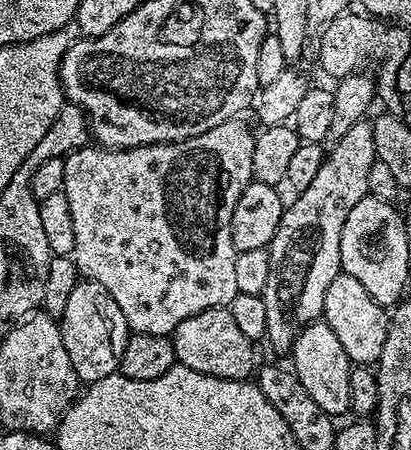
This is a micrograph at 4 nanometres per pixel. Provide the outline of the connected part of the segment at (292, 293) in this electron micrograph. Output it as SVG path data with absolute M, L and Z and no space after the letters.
M362 120L351 124L350 130L339 136L339 140L328 147L323 164L319 168L319 176L311 180L307 192L296 195L293 203L284 207L281 223L275 232L273 242L267 247L269 252L269 271L267 272L267 288L264 292L267 304L267 330L265 338L269 346L277 354L288 355L293 348L293 341L302 328L322 317L323 296L331 280L342 273L339 240L343 232L343 224L347 220L347 212L359 204L359 200L367 197L367 172L375 161L375 146L372 142L372 130L368 121Z

